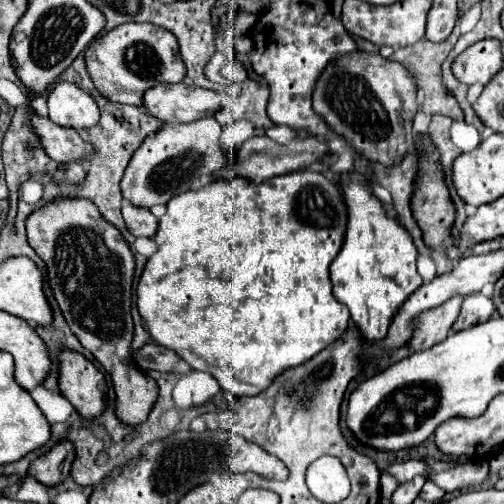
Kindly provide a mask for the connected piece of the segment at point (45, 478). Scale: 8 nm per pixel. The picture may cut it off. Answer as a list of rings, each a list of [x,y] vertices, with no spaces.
[[[70,441],[56,443],[46,455],[32,461],[28,473],[42,485],[56,485],[70,475],[74,461],[74,445]]]

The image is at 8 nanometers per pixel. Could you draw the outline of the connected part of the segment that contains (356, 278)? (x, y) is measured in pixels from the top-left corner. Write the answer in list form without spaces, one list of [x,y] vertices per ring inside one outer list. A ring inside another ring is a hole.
[[[364,167],[362,171],[350,169],[336,175],[336,185],[340,187],[346,203],[348,225],[340,253],[330,265],[330,279],[336,299],[340,299],[340,303],[350,309],[350,317],[366,341],[374,343],[386,335],[396,309],[422,285],[422,277],[416,271],[418,253],[412,237],[374,197],[370,191],[372,177],[372,167]]]

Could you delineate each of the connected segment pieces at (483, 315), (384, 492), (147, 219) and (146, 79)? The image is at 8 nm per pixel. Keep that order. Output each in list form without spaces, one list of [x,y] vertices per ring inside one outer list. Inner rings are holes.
[[[482,293],[468,295],[468,297],[464,297],[460,315],[458,315],[458,319],[454,321],[452,329],[454,329],[454,331],[460,331],[460,329],[468,329],[468,327],[472,327],[472,325],[484,323],[484,321],[490,319],[492,313],[494,313],[492,299],[484,297]]]
[[[382,475],[380,477],[380,490],[382,498],[390,498],[390,495],[398,487],[398,481],[394,481],[390,475]]]
[[[124,201],[124,203],[122,203],[122,217],[124,217],[124,221],[126,221],[128,231],[130,231],[134,237],[148,237],[148,239],[152,239],[152,237],[156,235],[158,219],[150,213],[150,209],[136,207],[136,205]]]
[[[124,23],[86,49],[86,67],[96,89],[116,103],[142,105],[144,91],[160,83],[180,83],[186,65],[180,59],[178,41],[170,31],[150,23]]]

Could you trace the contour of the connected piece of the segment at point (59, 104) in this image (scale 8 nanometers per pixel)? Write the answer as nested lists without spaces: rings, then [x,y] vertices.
[[[56,81],[48,93],[48,117],[58,125],[88,129],[98,123],[100,111],[90,93],[74,83]]]

